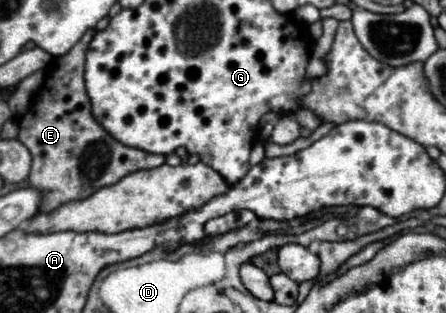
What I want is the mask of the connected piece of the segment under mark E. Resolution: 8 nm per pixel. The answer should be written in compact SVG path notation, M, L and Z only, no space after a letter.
M86 31L82 35L82 39L64 55L64 57L56 57L48 69L46 69L46 81L44 87L38 91L38 95L34 97L30 109L18 117L18 141L22 141L28 151L32 153L32 171L30 171L30 187L40 189L42 195L42 207L40 211L54 211L56 207L60 207L62 203L68 203L70 199L80 199L80 197L88 197L94 191L102 189L104 185L114 185L118 183L124 175L140 171L140 169L152 169L158 167L166 161L164 155L154 155L136 147L126 147L120 141L116 141L92 115L92 107L90 107L90 97L86 95L86 85L84 85L84 63L86 63L86 49L92 41L96 31Z

